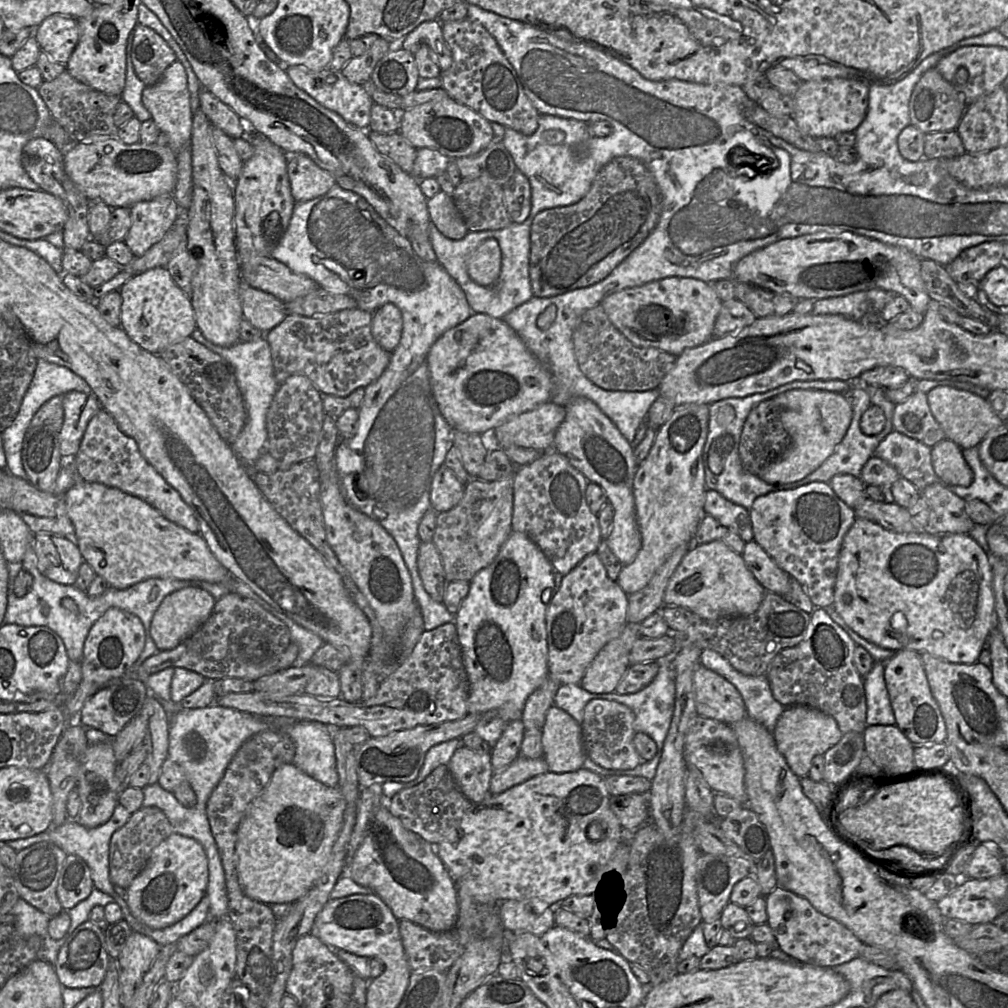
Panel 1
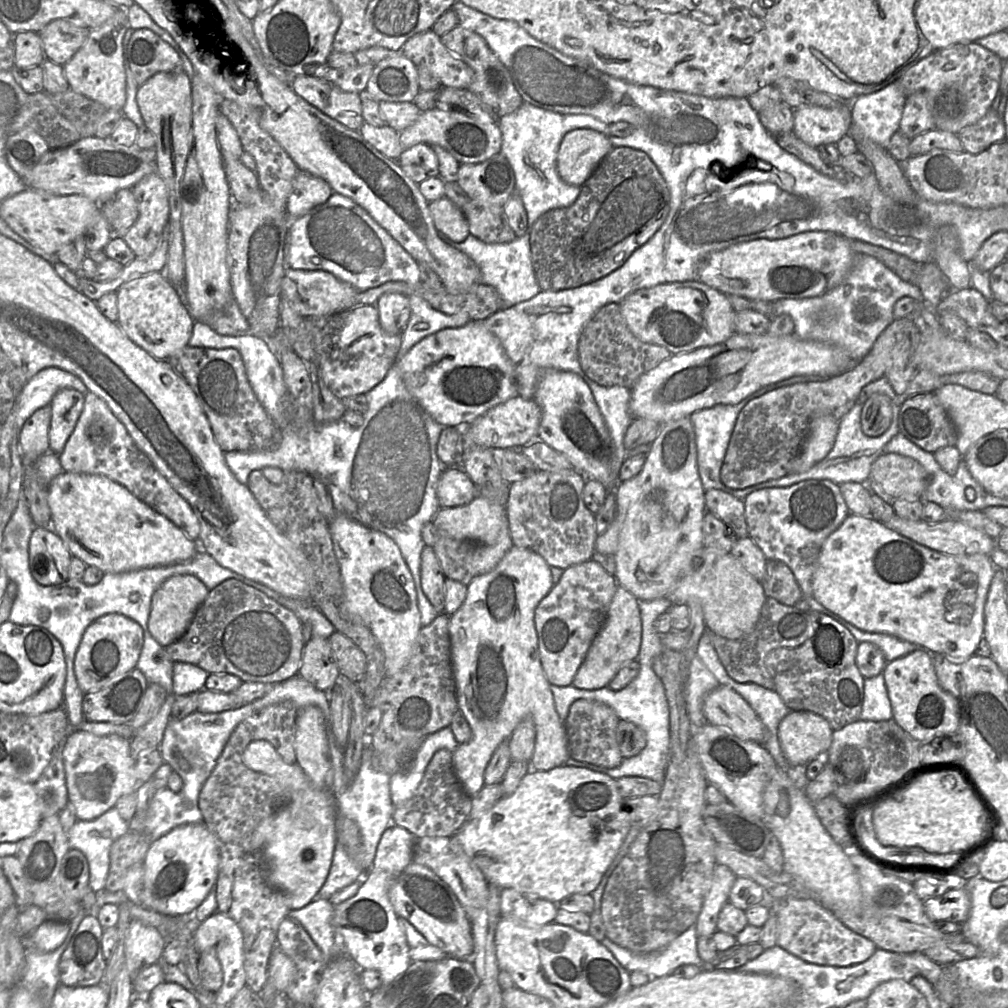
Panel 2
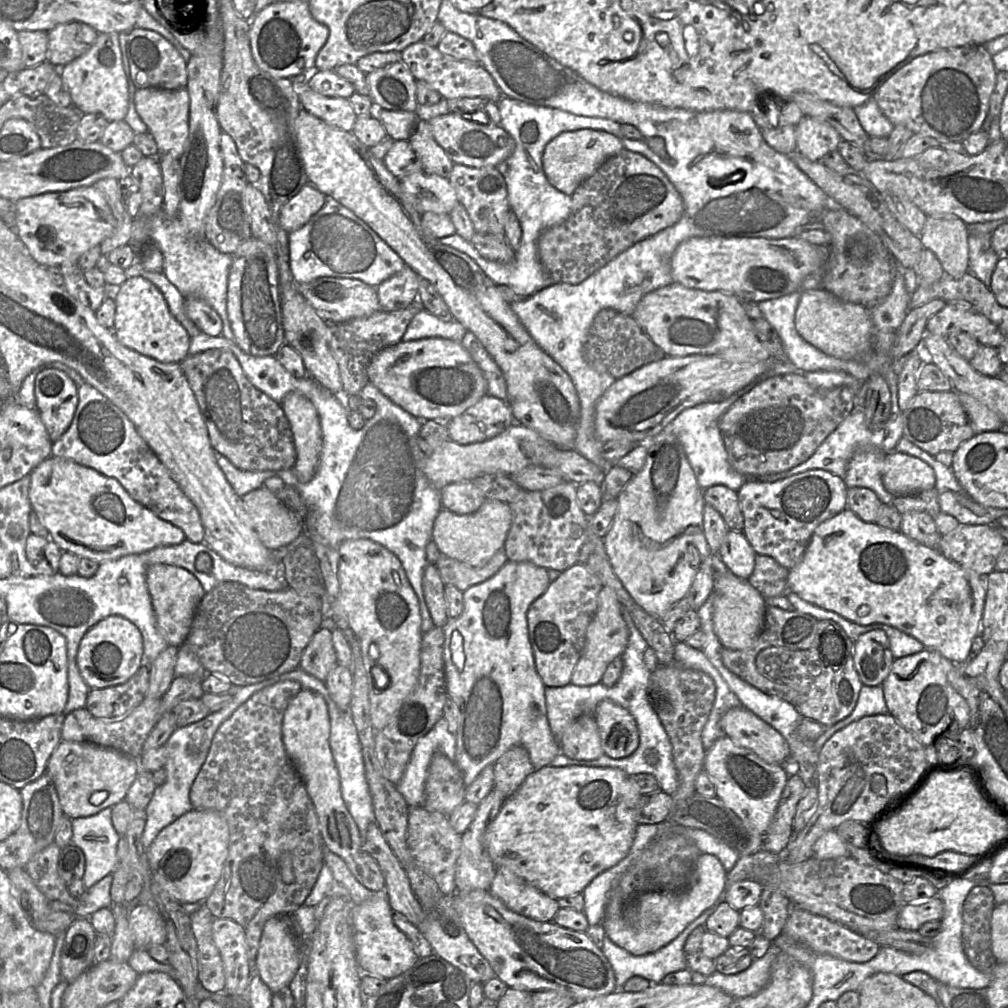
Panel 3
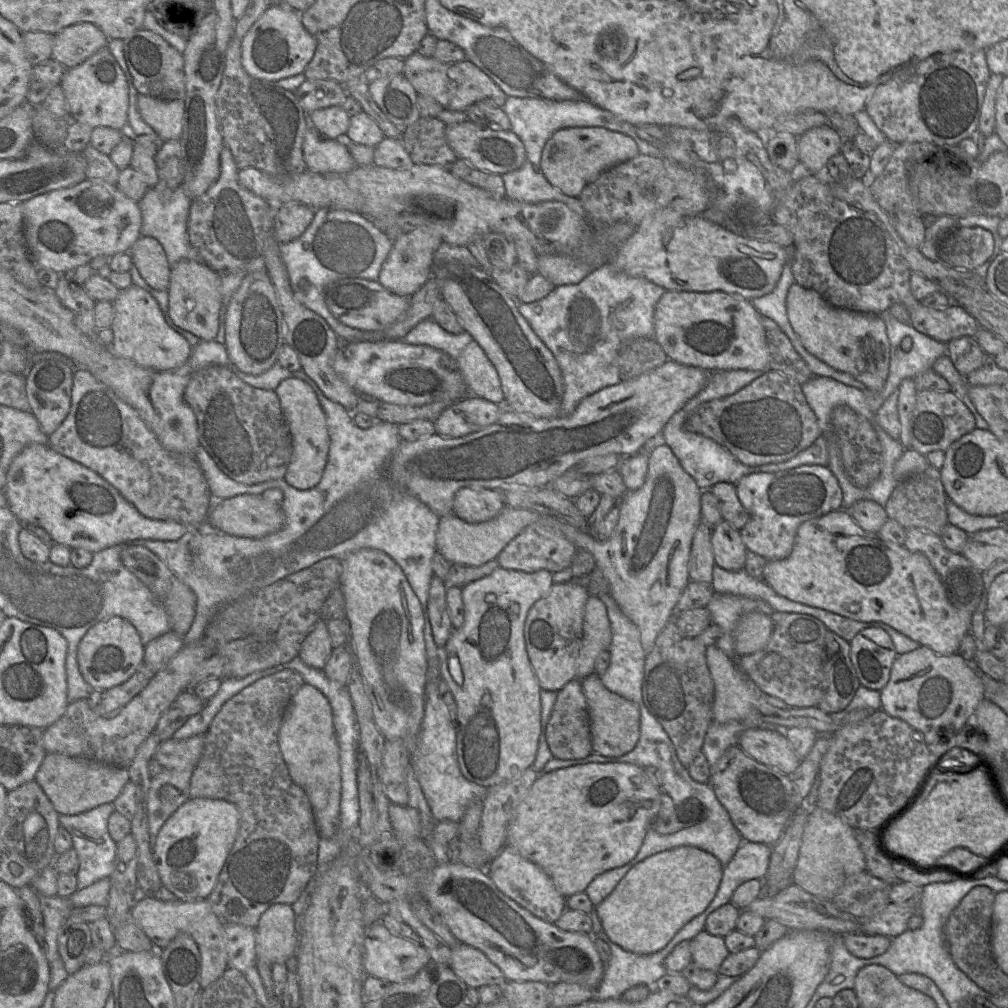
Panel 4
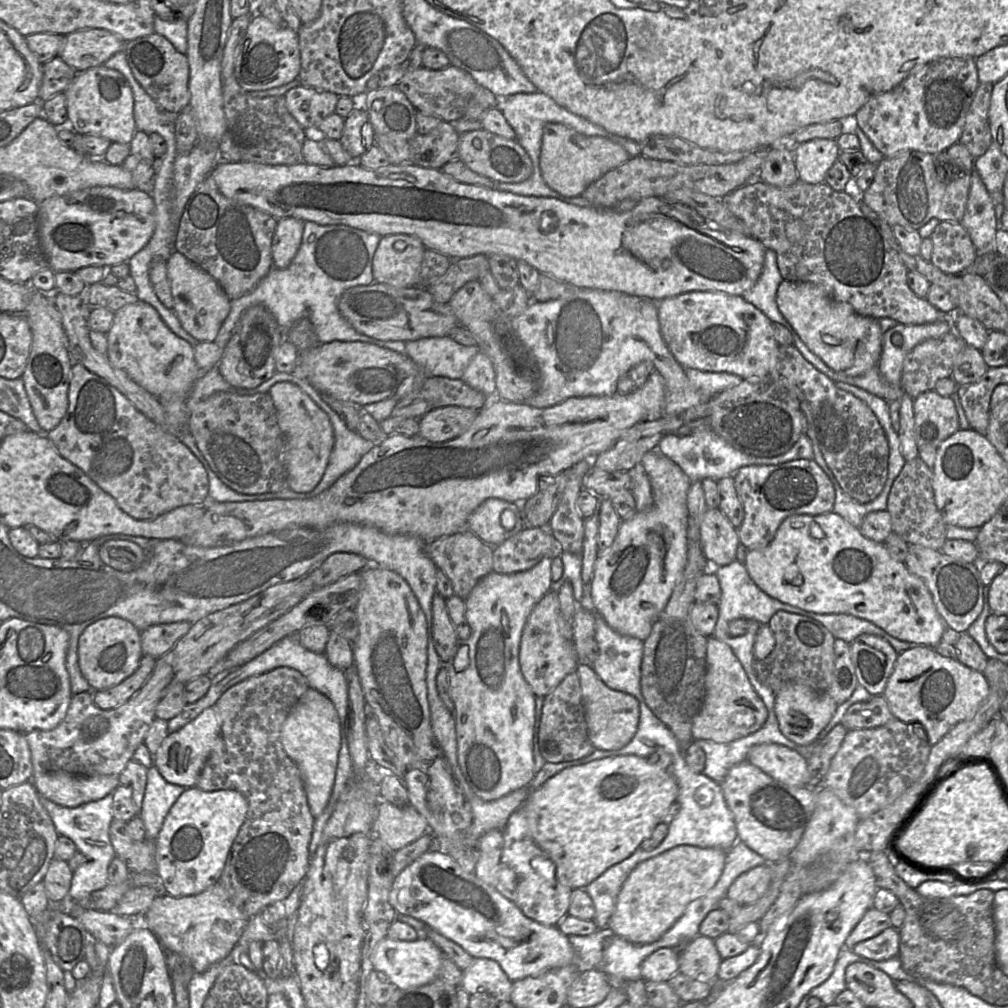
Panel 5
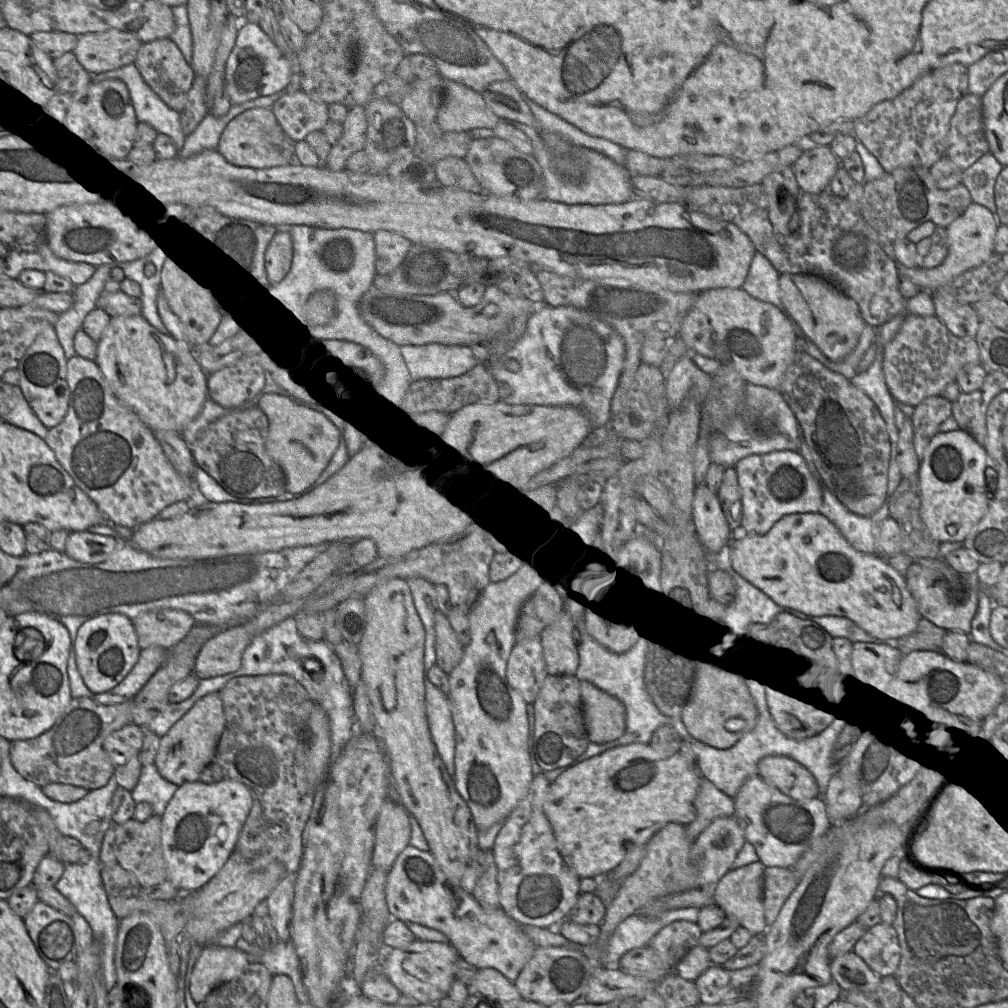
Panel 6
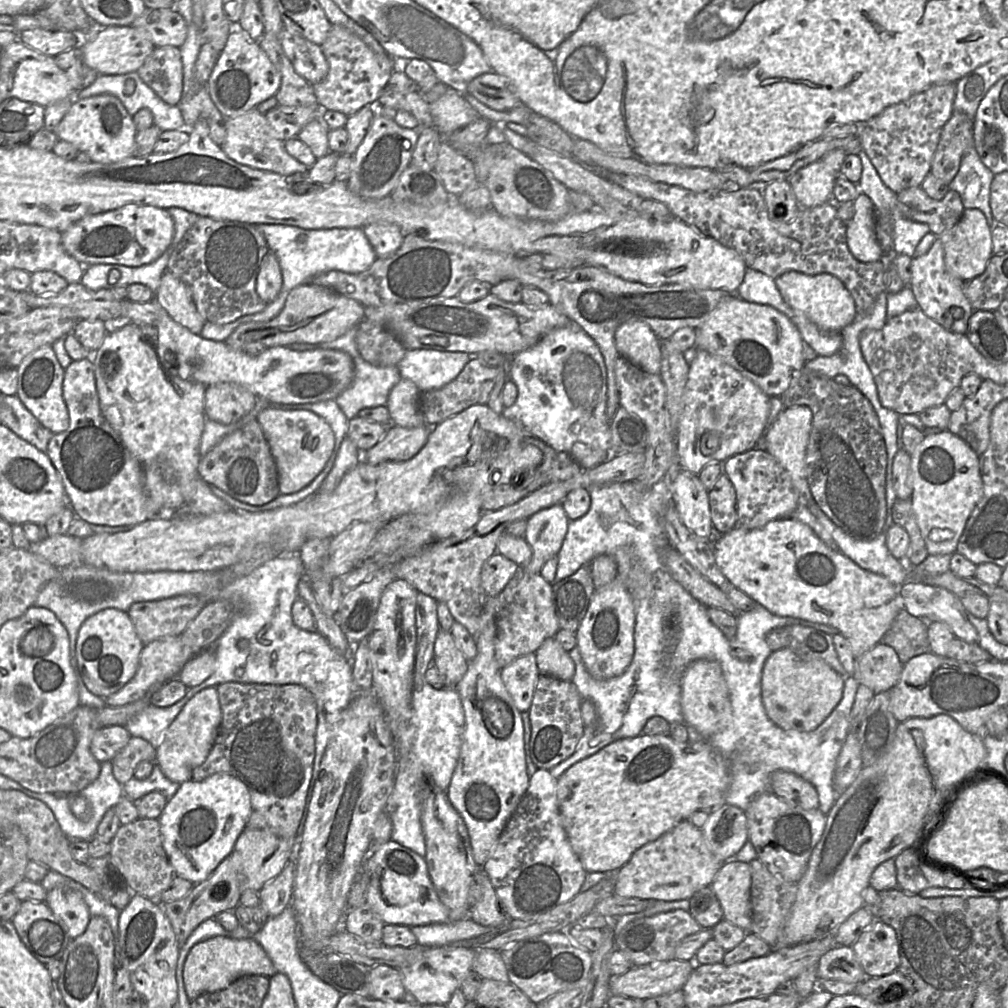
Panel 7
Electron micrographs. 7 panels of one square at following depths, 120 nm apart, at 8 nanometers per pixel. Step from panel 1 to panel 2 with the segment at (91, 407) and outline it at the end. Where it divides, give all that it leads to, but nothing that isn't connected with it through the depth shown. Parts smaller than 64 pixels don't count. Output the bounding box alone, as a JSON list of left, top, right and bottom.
[50,388,84,455]

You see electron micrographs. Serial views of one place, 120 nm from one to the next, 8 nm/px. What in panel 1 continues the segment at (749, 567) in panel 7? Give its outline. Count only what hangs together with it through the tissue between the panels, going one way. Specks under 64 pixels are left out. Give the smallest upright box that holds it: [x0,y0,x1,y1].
[832,517,996,664]

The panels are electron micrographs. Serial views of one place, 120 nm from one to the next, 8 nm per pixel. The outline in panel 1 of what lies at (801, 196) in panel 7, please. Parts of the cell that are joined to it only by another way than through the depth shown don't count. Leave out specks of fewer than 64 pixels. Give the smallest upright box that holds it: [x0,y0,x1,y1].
[793,77,869,138]

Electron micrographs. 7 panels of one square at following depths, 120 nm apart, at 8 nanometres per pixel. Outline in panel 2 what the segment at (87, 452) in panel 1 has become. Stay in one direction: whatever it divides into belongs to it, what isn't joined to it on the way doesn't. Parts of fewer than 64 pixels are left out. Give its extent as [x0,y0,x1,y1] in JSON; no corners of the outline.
[58,391,200,544]

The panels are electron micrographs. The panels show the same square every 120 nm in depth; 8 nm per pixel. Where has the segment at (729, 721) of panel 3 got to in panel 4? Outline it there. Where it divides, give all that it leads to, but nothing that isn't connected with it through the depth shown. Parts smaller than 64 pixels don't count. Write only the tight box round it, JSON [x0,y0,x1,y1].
[738,729,801,776]

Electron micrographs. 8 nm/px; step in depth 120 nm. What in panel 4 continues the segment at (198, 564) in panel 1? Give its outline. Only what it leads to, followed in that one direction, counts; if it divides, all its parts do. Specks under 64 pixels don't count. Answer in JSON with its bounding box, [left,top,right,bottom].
[3,444,194,554]

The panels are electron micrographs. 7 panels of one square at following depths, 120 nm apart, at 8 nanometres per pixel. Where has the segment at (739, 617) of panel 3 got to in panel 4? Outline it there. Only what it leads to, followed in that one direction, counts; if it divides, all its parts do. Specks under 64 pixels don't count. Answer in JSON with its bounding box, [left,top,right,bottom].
[734,612,772,657]

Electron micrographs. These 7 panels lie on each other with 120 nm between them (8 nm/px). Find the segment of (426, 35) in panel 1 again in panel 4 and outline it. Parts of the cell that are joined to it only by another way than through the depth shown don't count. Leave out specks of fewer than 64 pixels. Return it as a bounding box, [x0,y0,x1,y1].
[402,52,507,112]

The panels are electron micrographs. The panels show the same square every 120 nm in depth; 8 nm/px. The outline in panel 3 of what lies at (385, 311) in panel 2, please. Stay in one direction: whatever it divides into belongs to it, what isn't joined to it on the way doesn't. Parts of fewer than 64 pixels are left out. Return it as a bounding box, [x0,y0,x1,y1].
[376,265,419,311]

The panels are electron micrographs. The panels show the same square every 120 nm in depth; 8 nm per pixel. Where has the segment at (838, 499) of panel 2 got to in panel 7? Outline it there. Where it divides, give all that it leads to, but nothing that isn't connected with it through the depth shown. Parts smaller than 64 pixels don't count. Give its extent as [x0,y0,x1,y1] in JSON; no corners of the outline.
[722,448,800,530]

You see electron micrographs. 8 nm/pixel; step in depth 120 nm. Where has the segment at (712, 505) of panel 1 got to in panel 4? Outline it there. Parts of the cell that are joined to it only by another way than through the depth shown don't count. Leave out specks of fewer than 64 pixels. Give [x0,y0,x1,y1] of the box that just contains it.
[710,482,748,531]

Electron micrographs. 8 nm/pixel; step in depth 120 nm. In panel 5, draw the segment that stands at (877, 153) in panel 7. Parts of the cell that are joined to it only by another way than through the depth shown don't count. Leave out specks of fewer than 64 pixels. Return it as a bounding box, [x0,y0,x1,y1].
[855,58,980,156]

